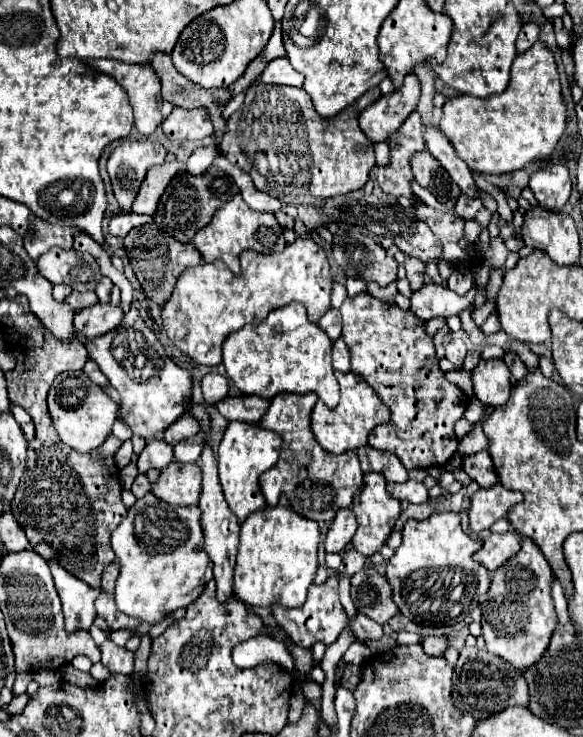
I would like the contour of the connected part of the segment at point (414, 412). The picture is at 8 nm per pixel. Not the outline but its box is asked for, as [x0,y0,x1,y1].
[340,293,466,469]

